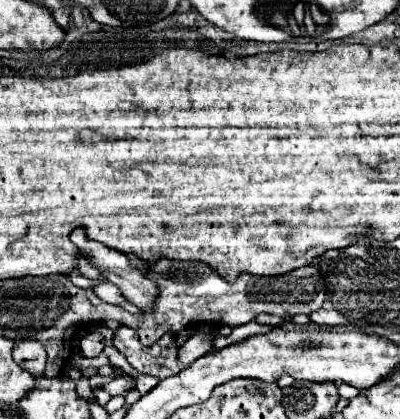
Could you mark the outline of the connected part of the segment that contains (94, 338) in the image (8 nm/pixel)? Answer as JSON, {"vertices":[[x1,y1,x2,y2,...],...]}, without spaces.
{"vertices":[[89,332,89,334,85,334,85,336,81,338,79,346,81,346,81,354,83,354,85,358,95,358,95,356,99,356,99,354,103,352,103,348,105,348,105,338,103,338,99,332]]}

